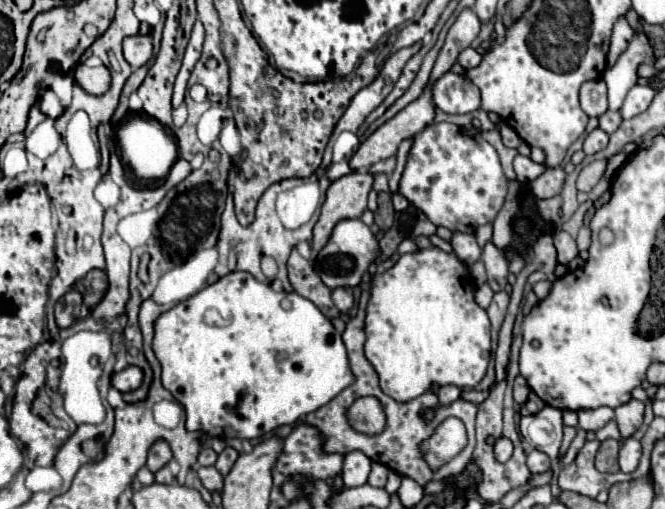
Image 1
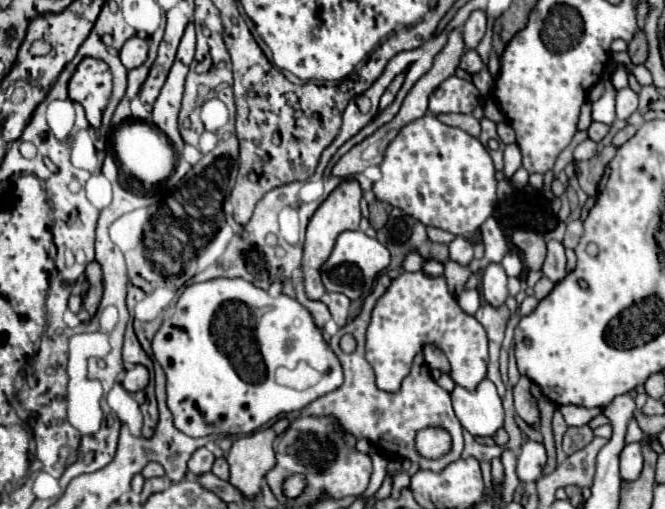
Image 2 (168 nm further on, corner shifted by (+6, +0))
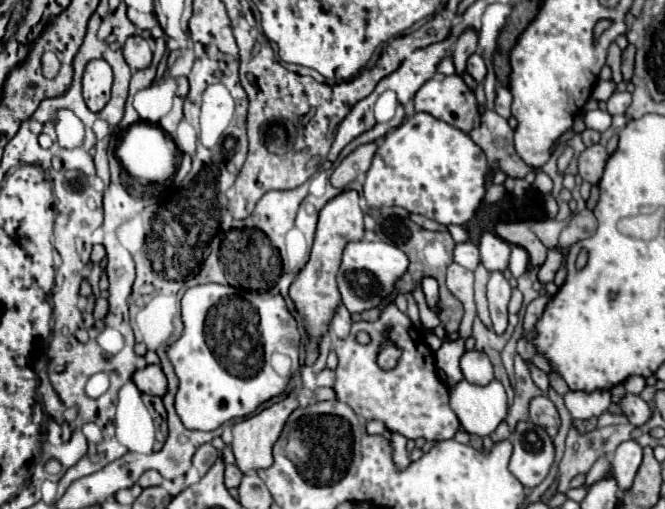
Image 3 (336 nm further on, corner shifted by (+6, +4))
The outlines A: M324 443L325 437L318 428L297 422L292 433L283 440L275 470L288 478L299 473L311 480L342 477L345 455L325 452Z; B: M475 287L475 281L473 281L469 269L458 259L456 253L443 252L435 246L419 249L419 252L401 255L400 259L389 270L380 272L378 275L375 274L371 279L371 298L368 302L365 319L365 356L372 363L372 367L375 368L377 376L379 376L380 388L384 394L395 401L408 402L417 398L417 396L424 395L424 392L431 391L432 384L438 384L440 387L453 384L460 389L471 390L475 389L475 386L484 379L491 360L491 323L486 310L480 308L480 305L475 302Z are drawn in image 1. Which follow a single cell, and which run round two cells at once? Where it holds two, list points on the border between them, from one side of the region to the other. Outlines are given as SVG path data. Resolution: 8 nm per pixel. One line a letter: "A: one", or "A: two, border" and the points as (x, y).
A: one
B: one

